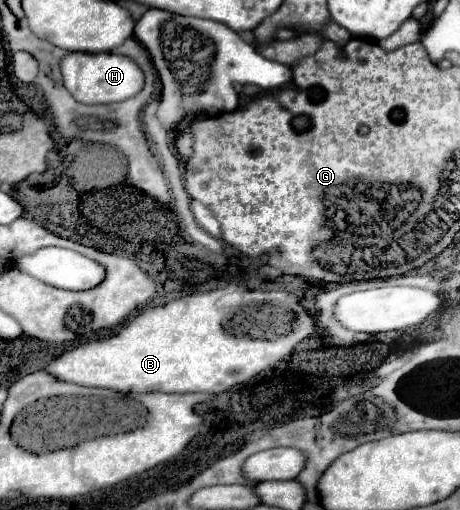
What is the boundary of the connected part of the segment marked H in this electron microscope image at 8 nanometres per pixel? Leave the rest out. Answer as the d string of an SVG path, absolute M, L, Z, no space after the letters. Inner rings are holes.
M73 52L73 54L67 54L61 60L61 72L63 72L65 88L81 104L121 102L125 98L133 98L145 86L145 74L141 72L141 68L137 68L137 64L133 64L133 60L129 60L127 56L111 54L111 52L95 52L95 54Z

